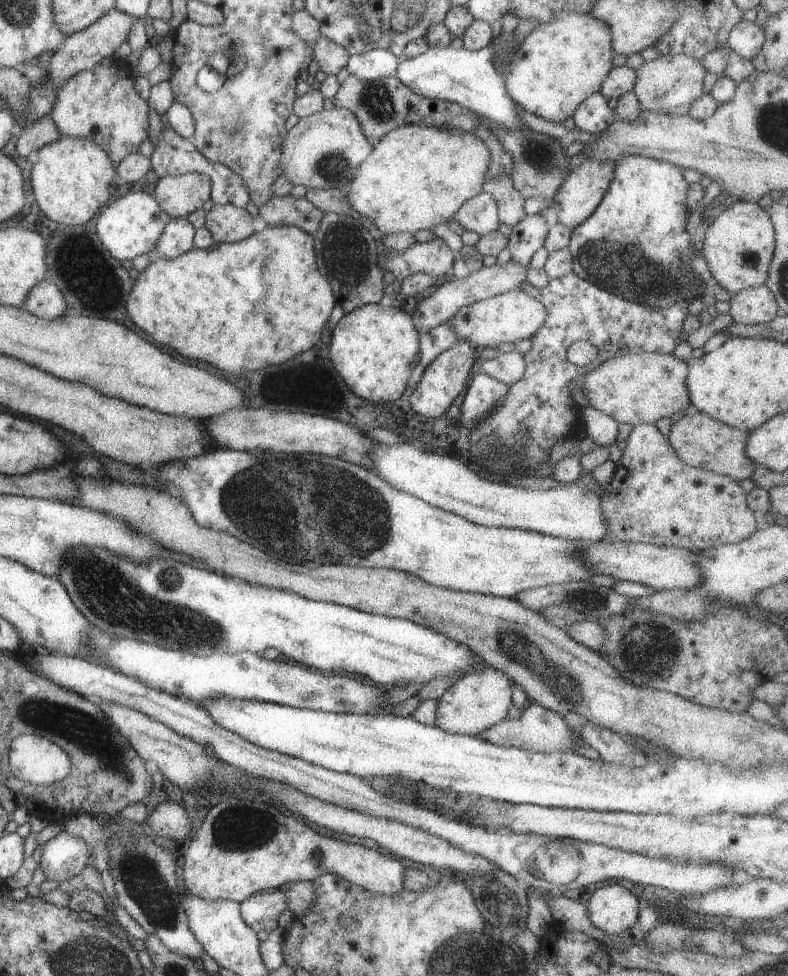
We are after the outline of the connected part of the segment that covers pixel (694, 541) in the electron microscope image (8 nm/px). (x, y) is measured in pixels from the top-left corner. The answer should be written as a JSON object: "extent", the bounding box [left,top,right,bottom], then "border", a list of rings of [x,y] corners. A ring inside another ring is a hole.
{"extent":[581,424,758,552],"border":[[[655,424],[636,425],[627,442],[623,455],[616,463],[616,476],[611,482],[600,484],[591,473],[585,474],[581,479],[587,489],[599,494],[601,511],[609,519],[604,540],[609,543],[626,541],[666,545],[696,552],[726,543],[740,542],[758,530],[758,520],[747,503],[748,493],[740,486],[739,481],[684,464],[677,457],[669,438]]]}

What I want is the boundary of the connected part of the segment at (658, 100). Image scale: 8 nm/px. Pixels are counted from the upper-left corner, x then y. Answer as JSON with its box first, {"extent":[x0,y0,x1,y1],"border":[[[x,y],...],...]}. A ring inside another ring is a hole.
{"extent":[633,55,710,115],"border":[[[660,55],[657,59],[646,61],[636,72],[637,81],[633,91],[641,111],[686,115],[695,100],[710,92],[703,85],[708,71],[700,60],[690,55]]]}

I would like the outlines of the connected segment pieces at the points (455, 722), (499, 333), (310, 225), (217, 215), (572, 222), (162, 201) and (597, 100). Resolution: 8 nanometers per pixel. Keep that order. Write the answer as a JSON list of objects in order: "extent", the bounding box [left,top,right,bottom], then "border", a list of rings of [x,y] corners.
[{"extent":[434,666,516,737],"border":[[[490,666],[481,673],[459,678],[437,700],[434,726],[455,735],[476,737],[493,724],[508,718],[508,708],[514,703],[513,690],[516,686],[509,676]]]},{"extent":[449,289,548,348],"border":[[[514,289],[497,294],[462,307],[455,316],[449,318],[457,336],[462,341],[470,341],[476,348],[495,348],[506,342],[516,343],[533,336],[534,331],[542,326],[548,311],[533,296],[522,289]]]},{"extent":[259,194,325,234],"border":[[[291,194],[272,197],[259,208],[262,217],[269,226],[297,226],[312,234],[325,215],[306,197],[295,198]]]},{"extent":[205,205,255,243],"border":[[[213,205],[206,213],[205,227],[212,233],[216,243],[235,243],[255,233],[252,219],[247,209],[234,205]]]},{"extent":[551,157,615,229],"border":[[[590,157],[584,159],[580,166],[574,168],[564,179],[564,182],[551,200],[551,207],[554,208],[557,214],[558,223],[562,223],[571,229],[581,225],[602,202],[614,178],[614,168],[615,162],[602,162]]]},{"extent":[154,173,211,218],"border":[[[202,173],[168,175],[159,179],[154,196],[170,218],[188,217],[211,198],[211,188],[211,178]]]},{"extent":[573,92,617,136],"border":[[[600,92],[583,100],[575,110],[573,118],[580,131],[598,136],[617,120],[617,114],[608,105],[608,98]]]}]

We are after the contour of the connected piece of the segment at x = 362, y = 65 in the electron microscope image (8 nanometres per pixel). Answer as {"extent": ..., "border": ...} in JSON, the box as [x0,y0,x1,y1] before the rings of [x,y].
{"extent":[347,49,401,81],"border":[[[369,49],[350,56],[347,69],[363,81],[390,77],[401,63],[401,58],[387,49]]]}

